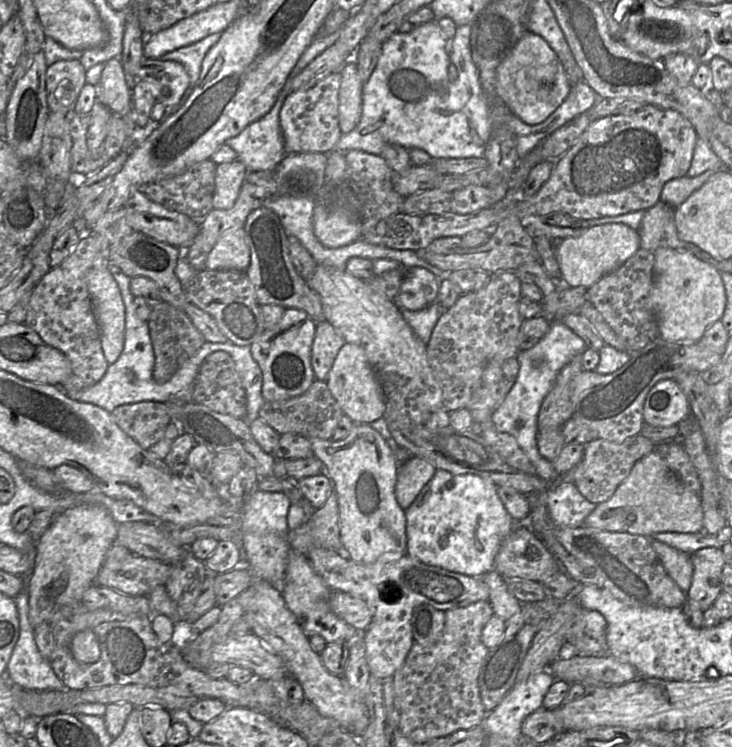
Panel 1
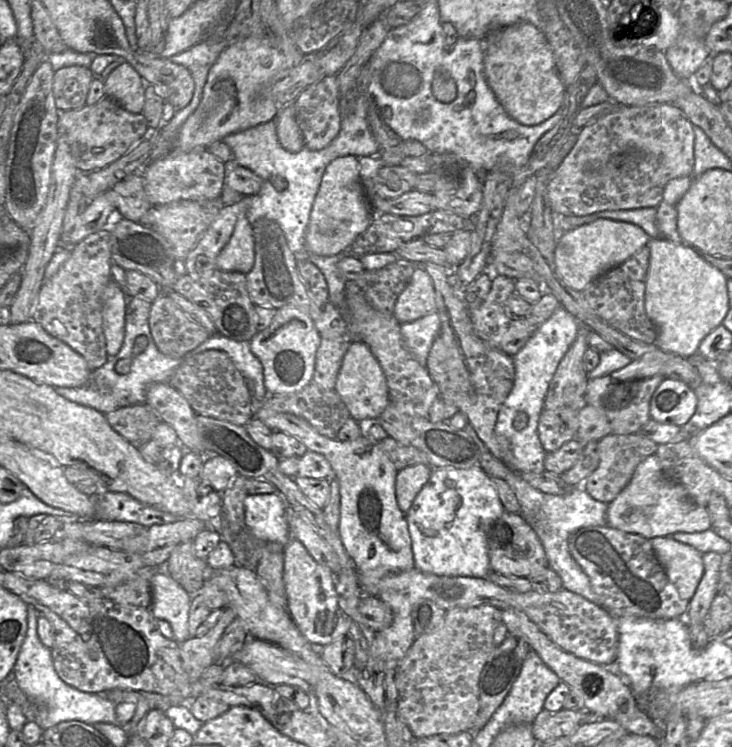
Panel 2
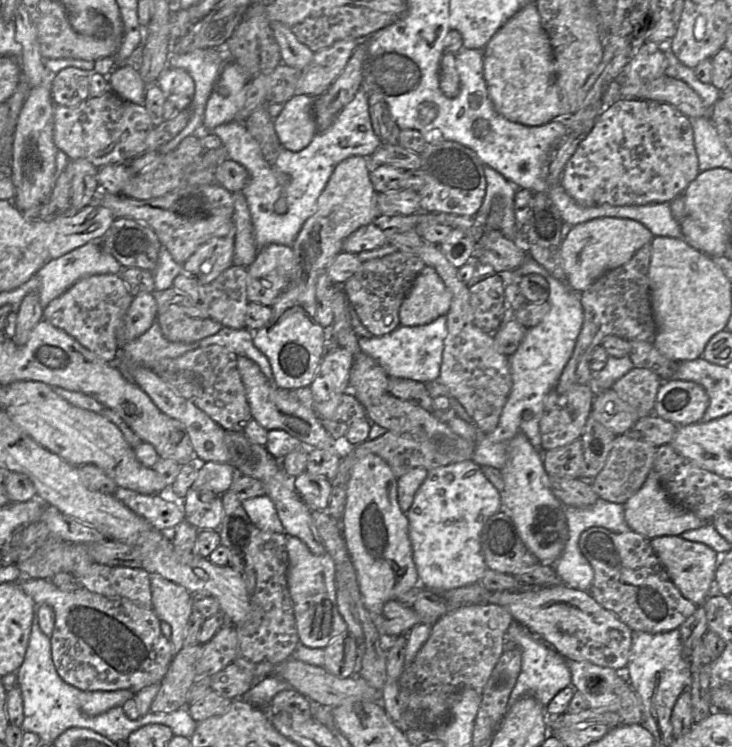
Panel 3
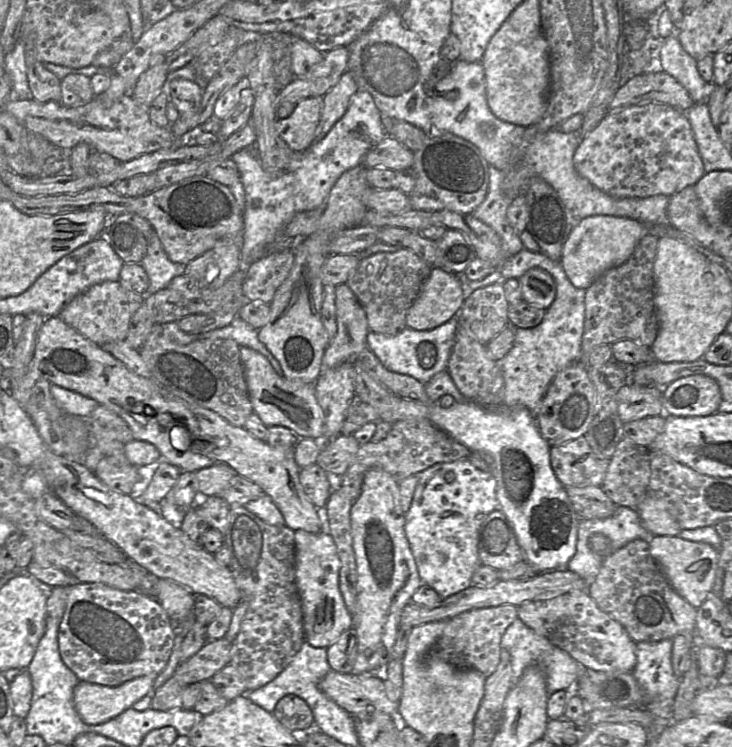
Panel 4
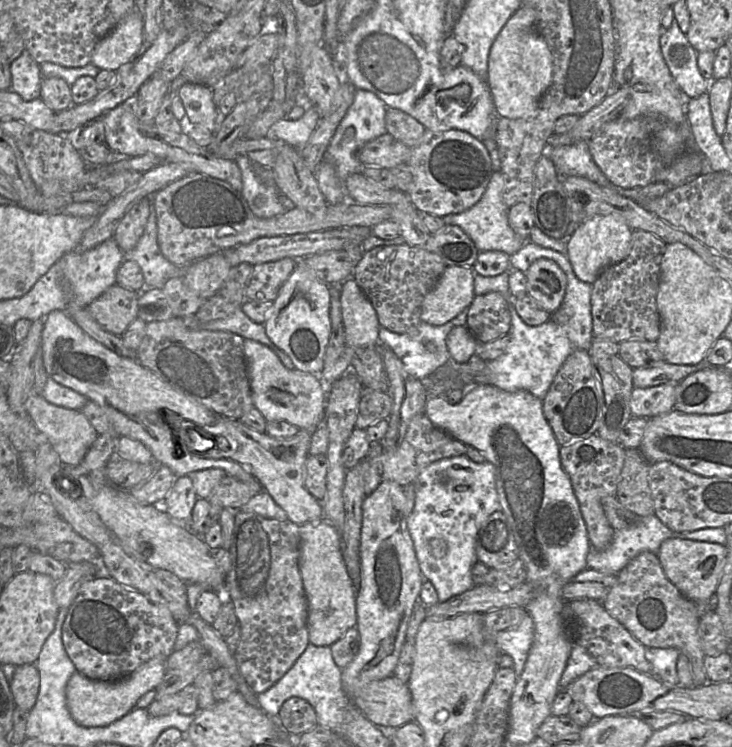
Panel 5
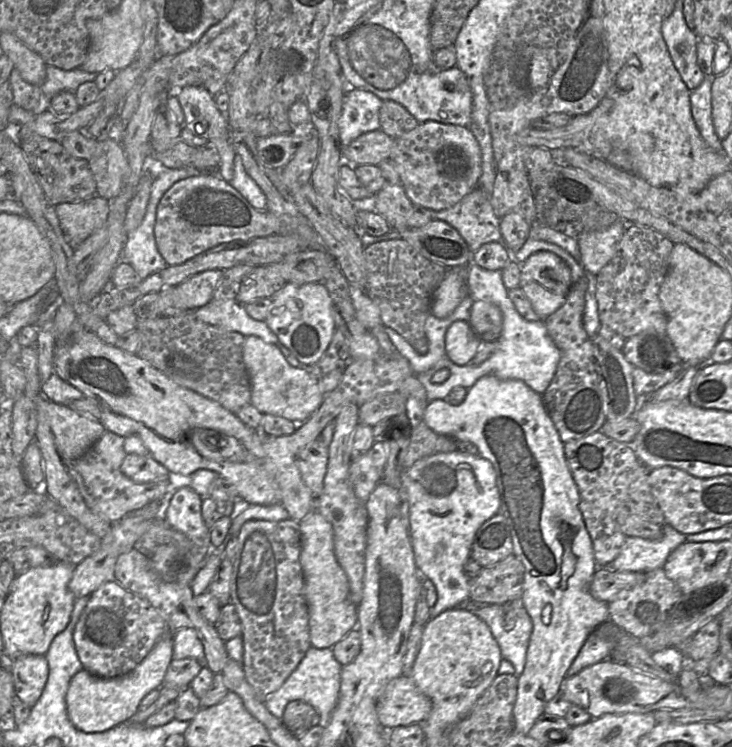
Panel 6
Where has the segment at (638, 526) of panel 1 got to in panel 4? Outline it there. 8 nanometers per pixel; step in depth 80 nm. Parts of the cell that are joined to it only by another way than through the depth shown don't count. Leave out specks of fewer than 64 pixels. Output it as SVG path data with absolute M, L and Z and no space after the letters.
M649 490L636 511L641 525L655 536L677 536L682 531L665 505L649 493Z

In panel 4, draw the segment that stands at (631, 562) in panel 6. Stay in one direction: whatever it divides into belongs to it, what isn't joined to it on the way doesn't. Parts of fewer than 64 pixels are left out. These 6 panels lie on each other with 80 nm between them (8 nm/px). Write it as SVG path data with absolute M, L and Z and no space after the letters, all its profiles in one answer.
M617 506L614 514L608 518L580 519L576 552L565 569L575 572L590 584L597 576L605 557L635 539L650 543L654 536L641 525L637 511L624 506Z

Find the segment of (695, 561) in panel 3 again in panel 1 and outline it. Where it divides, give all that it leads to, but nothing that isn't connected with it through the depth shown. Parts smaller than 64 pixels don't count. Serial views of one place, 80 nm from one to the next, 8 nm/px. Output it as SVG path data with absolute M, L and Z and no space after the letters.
M653 538L651 546L669 577L687 594L693 575L690 555Z

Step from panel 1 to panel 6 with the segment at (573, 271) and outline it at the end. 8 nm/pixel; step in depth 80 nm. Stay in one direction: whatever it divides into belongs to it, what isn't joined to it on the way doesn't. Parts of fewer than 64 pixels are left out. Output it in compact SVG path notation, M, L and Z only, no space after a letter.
M618 220L603 230L584 232L576 237L580 261L586 271L598 275L613 259L627 225Z

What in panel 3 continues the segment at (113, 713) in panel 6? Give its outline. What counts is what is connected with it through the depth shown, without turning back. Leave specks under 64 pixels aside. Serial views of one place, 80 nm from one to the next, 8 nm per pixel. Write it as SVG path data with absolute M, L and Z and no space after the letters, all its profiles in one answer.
M129 689L114 691L82 691L79 695L81 711L88 716L96 716L107 710L122 706L133 698L135 693Z

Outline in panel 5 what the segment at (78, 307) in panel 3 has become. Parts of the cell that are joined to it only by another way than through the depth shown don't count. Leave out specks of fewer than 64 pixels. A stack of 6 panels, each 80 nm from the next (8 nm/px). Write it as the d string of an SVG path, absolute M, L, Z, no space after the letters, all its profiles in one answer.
M115 284L86 308L103 329L122 336L137 318L139 296L139 293Z

